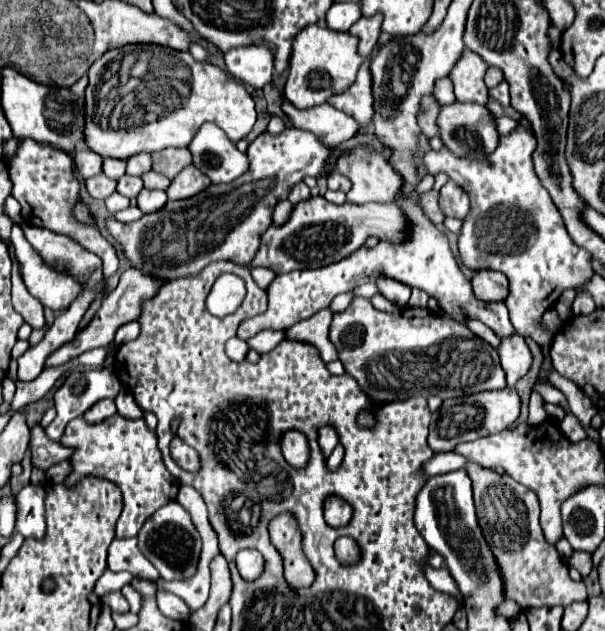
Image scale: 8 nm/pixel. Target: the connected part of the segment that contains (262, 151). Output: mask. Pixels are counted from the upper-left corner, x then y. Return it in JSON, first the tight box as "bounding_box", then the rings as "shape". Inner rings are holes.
{"bounding_box":[106,126,330,280],"shape":[[[288,126],[282,134],[262,132],[248,146],[250,170],[244,176],[230,184],[212,184],[194,198],[168,202],[160,212],[146,214],[136,222],[122,224],[118,220],[108,220],[106,226],[110,236],[122,246],[122,252],[132,266],[164,280],[198,274],[216,260],[230,260],[234,264],[248,266],[260,246],[260,234],[272,224],[272,210],[276,202],[288,198],[292,186],[302,182],[304,176],[318,176],[320,172],[326,172],[328,156],[330,148],[310,132],[296,130],[292,126]]]}

